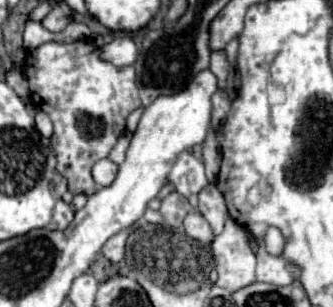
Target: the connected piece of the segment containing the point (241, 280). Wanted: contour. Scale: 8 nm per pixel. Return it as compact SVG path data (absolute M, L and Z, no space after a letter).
M233 219L225 223L223 233L219 233L211 243L211 253L219 271L219 287L239 291L241 287L255 283L255 253L251 251L243 229Z

